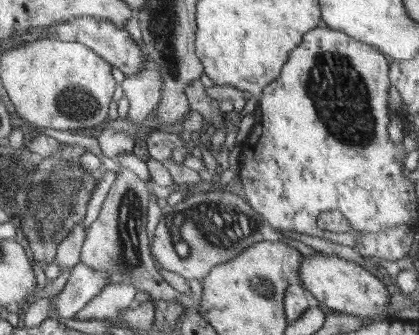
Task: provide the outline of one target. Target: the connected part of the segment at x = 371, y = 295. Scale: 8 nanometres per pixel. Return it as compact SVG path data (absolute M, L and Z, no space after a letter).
M320 253L303 256L304 260L298 270L299 279L302 280L301 286L309 290L320 305L324 304L333 311L346 312L363 318L378 316L388 310L388 304L394 292L383 283L382 278L371 274L353 261L347 261L335 255Z

